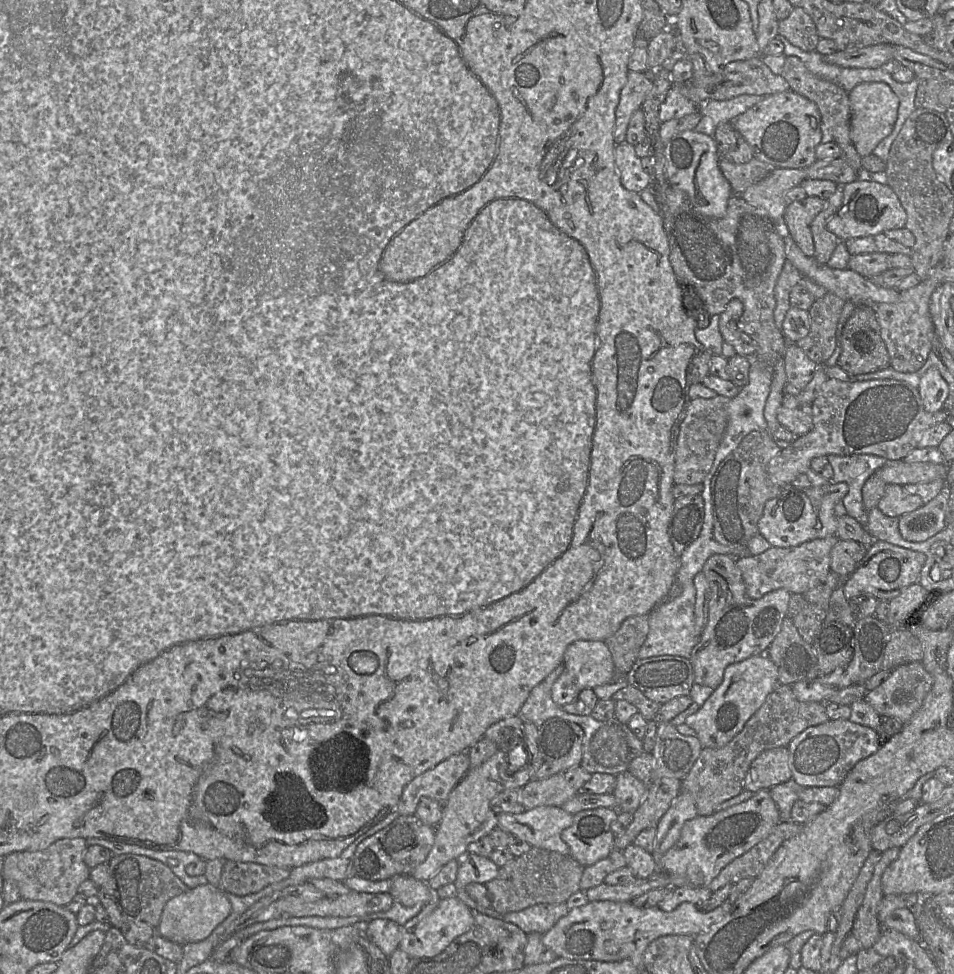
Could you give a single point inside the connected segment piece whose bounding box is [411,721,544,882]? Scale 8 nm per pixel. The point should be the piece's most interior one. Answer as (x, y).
(467, 817)

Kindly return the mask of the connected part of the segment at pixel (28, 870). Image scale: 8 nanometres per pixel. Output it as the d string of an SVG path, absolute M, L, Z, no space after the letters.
M62 838L40 851L18 851L4 857L1 874L4 880L13 881L21 899L50 902L65 906L78 893L80 884L89 878L90 868L83 860L87 849L85 838Z

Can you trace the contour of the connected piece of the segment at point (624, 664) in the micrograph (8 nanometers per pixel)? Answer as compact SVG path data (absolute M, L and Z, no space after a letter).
M646 615L625 619L618 630L605 640L616 667L616 676L625 676L638 659L638 652L649 631Z

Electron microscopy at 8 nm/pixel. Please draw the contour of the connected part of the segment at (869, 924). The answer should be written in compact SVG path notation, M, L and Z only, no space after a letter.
M894 847L881 853L854 920L852 934L864 949L872 947L881 936L883 926L878 920L878 906L884 896L882 877L888 866L898 858L900 849Z

